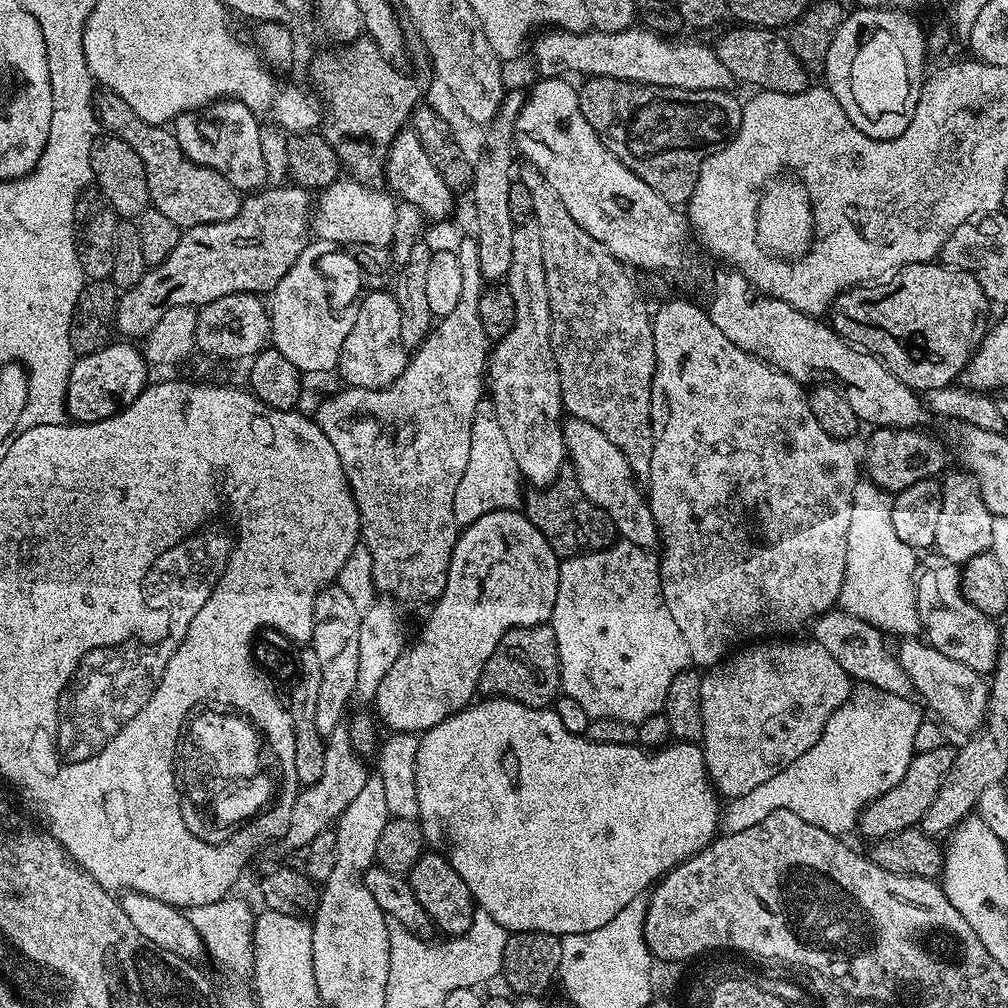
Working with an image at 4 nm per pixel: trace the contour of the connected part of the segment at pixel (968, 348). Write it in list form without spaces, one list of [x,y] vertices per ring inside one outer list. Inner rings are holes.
[[[929,262],[908,264],[891,273],[883,282],[843,292],[832,303],[830,323],[843,340],[878,357],[906,387],[929,394],[936,388],[951,385],[967,368],[968,361],[989,330],[988,308],[990,302],[974,274],[949,268],[940,262]]]

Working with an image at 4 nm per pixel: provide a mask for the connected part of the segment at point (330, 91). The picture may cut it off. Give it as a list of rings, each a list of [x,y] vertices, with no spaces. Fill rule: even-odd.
[[[369,38],[353,40],[339,49],[341,52],[320,52],[312,60],[312,84],[322,105],[322,135],[338,154],[345,169],[356,168],[368,156],[368,144],[381,144],[386,150],[392,139],[405,131],[412,113],[421,107],[420,84],[408,72],[395,68],[379,53],[378,46]]]

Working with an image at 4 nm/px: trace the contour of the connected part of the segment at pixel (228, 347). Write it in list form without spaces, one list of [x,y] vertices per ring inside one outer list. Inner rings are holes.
[[[255,292],[226,294],[203,305],[196,317],[196,348],[220,360],[244,360],[264,351],[272,334],[269,309]]]

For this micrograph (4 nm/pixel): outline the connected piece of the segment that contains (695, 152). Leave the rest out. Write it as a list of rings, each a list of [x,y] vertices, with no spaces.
[[[593,76],[579,85],[580,109],[590,122],[594,134],[631,172],[638,174],[650,190],[662,194],[674,206],[687,205],[694,194],[702,162],[724,147],[740,128],[741,101],[732,97],[731,91],[678,90],[653,84],[639,84],[633,80],[619,80],[609,76]]]

